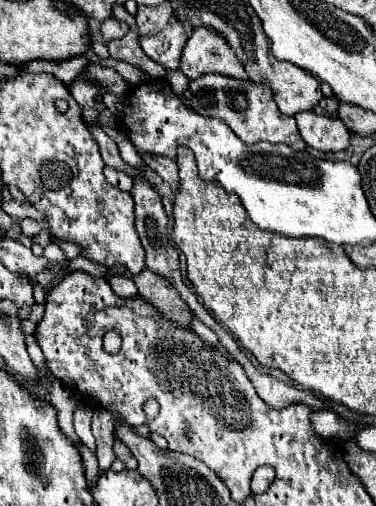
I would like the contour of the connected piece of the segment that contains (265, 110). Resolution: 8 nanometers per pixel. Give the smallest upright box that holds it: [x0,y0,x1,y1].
[188,73,306,151]

